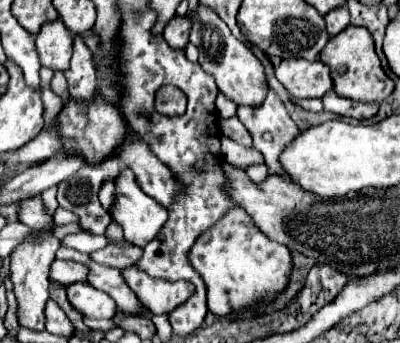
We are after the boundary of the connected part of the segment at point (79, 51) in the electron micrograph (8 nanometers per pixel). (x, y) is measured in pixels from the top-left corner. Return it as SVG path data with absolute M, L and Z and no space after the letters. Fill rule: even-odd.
M82 38L74 40L74 56L68 72L64 72L74 100L92 100L98 88L98 76L92 64L92 52L88 52Z

